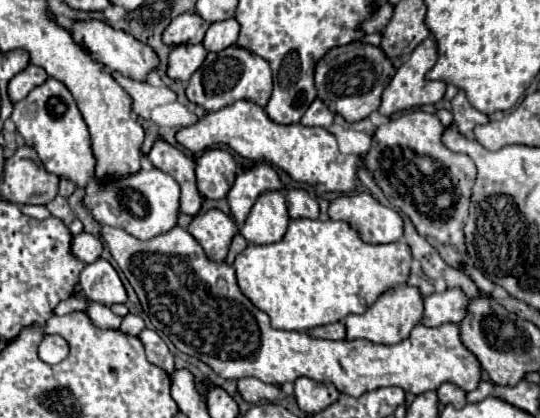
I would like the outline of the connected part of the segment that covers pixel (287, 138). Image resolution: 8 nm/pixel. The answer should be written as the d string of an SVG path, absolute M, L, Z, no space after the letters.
M241 100L217 112L207 112L197 124L181 128L177 142L191 152L203 152L217 144L227 144L239 156L249 160L265 160L285 170L293 180L309 186L321 186L325 192L353 192L357 188L359 156L341 154L335 136L325 128L305 128L301 124L275 124L261 106Z

